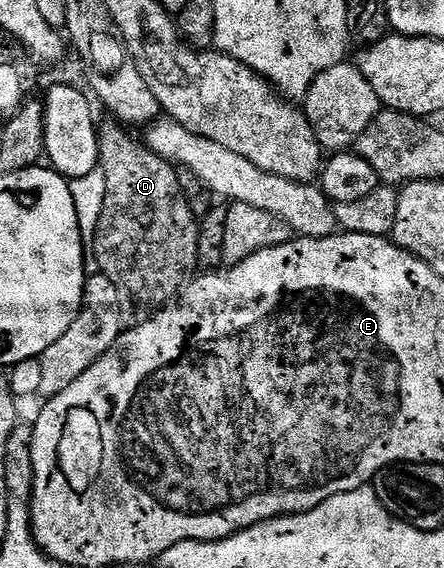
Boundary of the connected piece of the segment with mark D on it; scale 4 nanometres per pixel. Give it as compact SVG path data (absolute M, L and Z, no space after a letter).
M111 118L99 124L100 161L98 169L106 177L106 205L98 221L90 251L96 254L99 274L123 289L133 304L160 309L173 302L198 271L198 217L186 205L177 168L158 157L139 138L128 136L129 128Z

